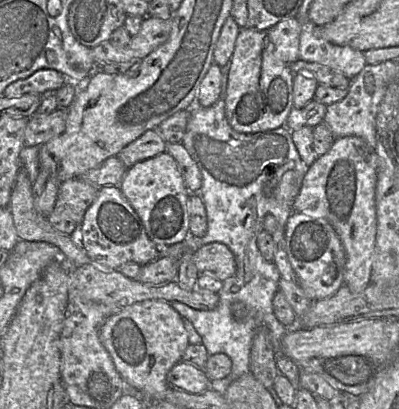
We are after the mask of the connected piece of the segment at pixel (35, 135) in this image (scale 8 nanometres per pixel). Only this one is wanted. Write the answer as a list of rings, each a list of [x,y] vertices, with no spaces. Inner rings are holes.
[[[57,109],[50,114],[35,112],[28,118],[24,146],[41,146],[60,135],[65,129],[66,117],[66,109]]]

